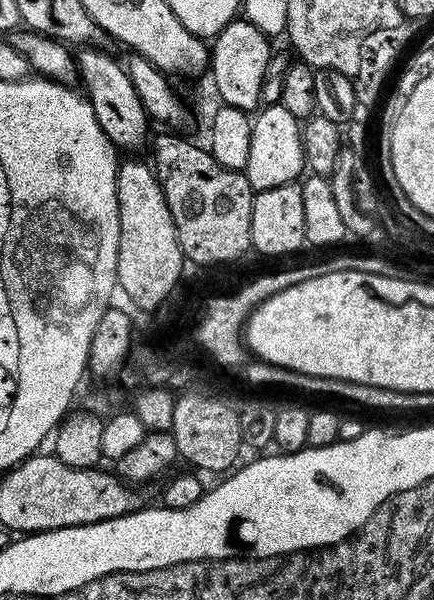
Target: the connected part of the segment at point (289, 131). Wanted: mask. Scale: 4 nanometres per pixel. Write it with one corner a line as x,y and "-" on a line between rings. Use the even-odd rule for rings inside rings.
280,102
269,103
268,106
255,113
250,134
250,158
243,170
254,193
299,181
306,168
301,121

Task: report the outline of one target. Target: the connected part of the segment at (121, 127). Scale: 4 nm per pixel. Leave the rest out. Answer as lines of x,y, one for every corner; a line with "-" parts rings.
96,46
85,47
81,52
84,53
78,56
78,72
81,77
84,75
87,98
106,138
120,150
140,148
143,144
145,147
150,140
150,117
138,98
138,90
134,90
134,82
130,82
125,65

